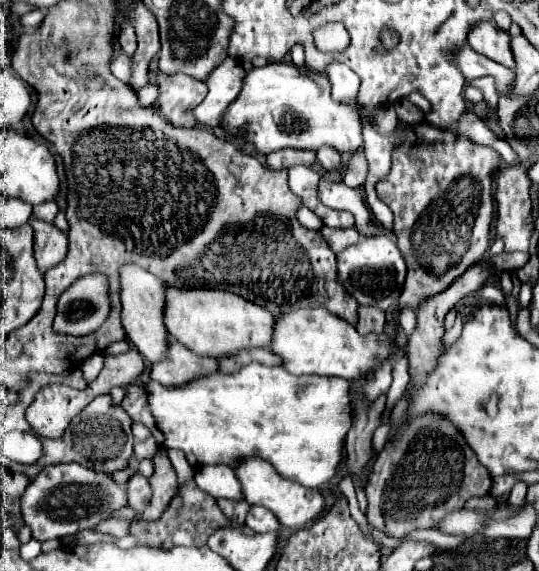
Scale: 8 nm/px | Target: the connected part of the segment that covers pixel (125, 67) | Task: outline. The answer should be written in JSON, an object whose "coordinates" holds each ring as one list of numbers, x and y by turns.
{"coordinates":[[117,53,111,61,111,73,121,81,131,81,131,59,125,53]]}

